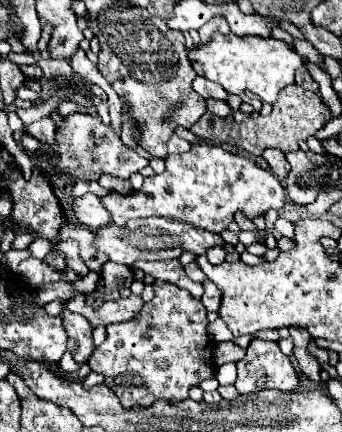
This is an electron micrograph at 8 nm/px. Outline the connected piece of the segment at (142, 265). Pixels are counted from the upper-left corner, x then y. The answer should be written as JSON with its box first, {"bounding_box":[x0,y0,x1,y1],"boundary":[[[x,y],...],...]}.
{"bounding_box":[132,259,204,301],"boundary":[[[170,259],[170,261],[136,261],[132,265],[132,269],[134,267],[144,271],[146,275],[154,275],[160,281],[168,281],[168,283],[178,285],[180,289],[190,291],[192,297],[198,299],[198,301],[202,299],[202,293],[204,293],[202,283],[194,283],[192,279],[188,279],[186,273],[184,273],[184,265],[178,259]]]}

